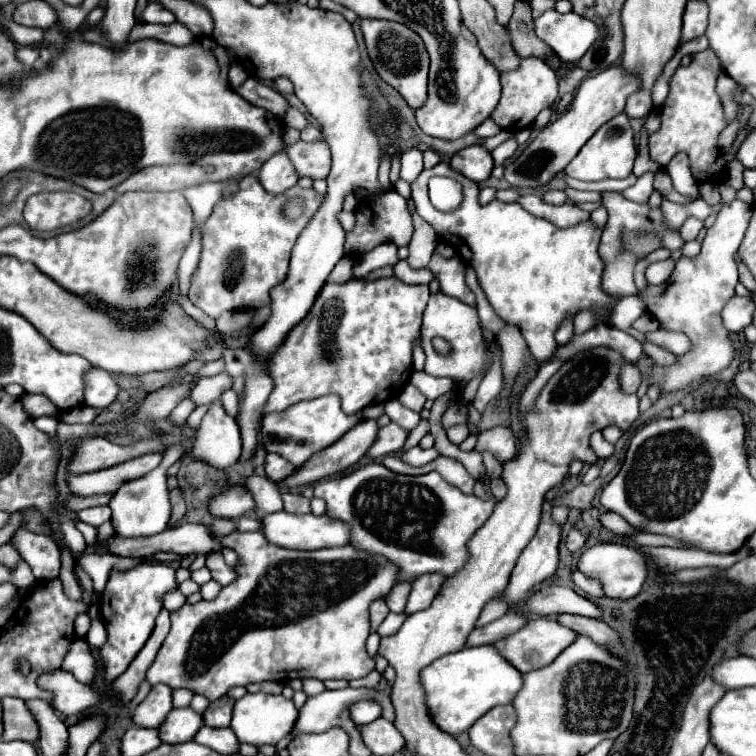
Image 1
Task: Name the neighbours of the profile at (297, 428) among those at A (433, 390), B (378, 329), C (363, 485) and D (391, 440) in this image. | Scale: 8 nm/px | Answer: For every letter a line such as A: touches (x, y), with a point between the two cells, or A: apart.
A: apart
B: touches (317, 397)
C: apart
D: apart

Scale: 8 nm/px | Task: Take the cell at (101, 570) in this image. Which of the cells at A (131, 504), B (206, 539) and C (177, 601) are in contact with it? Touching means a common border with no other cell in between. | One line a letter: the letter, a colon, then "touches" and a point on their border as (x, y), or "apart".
A: apart
B: touches (124, 556)
C: apart

